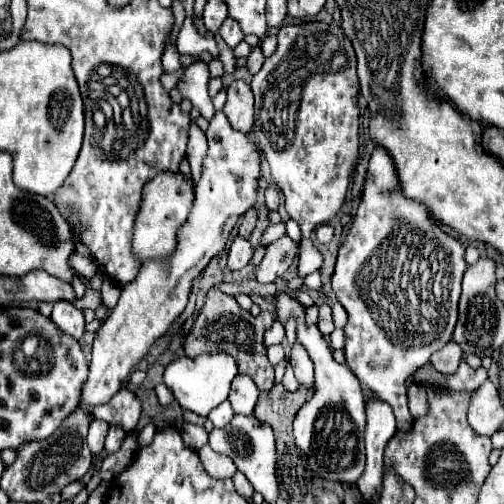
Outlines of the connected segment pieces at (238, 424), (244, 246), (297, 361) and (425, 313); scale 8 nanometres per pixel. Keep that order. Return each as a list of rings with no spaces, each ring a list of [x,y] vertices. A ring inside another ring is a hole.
[[[235,415],[233,421],[223,429],[213,429],[209,433],[209,445],[213,451],[223,453],[233,459],[235,467],[249,479],[249,483],[255,487],[257,493],[265,497],[267,503],[275,503],[279,499],[279,483],[277,483],[277,451],[275,451],[275,437],[273,429],[261,421],[257,421],[253,415]]]
[[[235,237],[235,241],[231,243],[231,249],[229,249],[229,269],[231,271],[239,271],[243,269],[249,259],[253,257],[253,247],[247,239],[241,239],[241,237]]]
[[[295,343],[291,351],[291,367],[295,371],[295,377],[301,387],[307,391],[313,391],[313,363],[309,361],[309,355],[305,355],[305,349]]]
[[[375,147],[365,173],[357,217],[339,247],[333,273],[333,291],[349,313],[349,321],[345,325],[347,365],[357,375],[361,385],[369,387],[379,399],[393,407],[399,431],[409,429],[409,423],[413,421],[407,409],[405,381],[419,367],[423,367],[435,351],[449,343],[457,323],[461,279],[467,267],[465,245],[443,233],[429,217],[425,205],[401,195],[391,157],[381,147]]]

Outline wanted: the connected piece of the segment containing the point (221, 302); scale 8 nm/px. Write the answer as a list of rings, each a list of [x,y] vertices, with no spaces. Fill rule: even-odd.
[[[211,289],[189,335],[185,337],[183,351],[187,357],[199,357],[203,353],[219,353],[223,349],[225,353],[233,355],[241,375],[249,375],[259,387],[259,391],[269,391],[275,383],[273,383],[273,365],[267,359],[265,353],[267,347],[263,343],[263,335],[273,325],[273,321],[275,317],[271,311],[261,311],[259,317],[253,317],[249,311],[241,309],[231,295]]]

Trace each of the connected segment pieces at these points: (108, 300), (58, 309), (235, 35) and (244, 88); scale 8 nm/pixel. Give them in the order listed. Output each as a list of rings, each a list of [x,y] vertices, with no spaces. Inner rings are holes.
[[[105,276],[101,292],[105,307],[111,311],[117,304],[121,295],[122,286],[117,282],[109,282],[109,276]]]
[[[55,301],[53,305],[53,313],[51,313],[51,321],[67,335],[81,339],[81,335],[85,333],[85,319],[83,319],[83,311],[77,309],[73,303],[69,301]]]
[[[227,17],[227,19],[223,21],[223,25],[221,25],[219,33],[221,33],[223,41],[225,41],[231,49],[235,49],[235,47],[243,41],[243,37],[245,37],[245,33],[243,33],[243,31],[241,31],[241,27],[237,25],[237,21],[233,21],[231,17]]]
[[[233,81],[227,89],[227,103],[223,107],[233,129],[249,133],[253,125],[253,93],[245,81]]]

